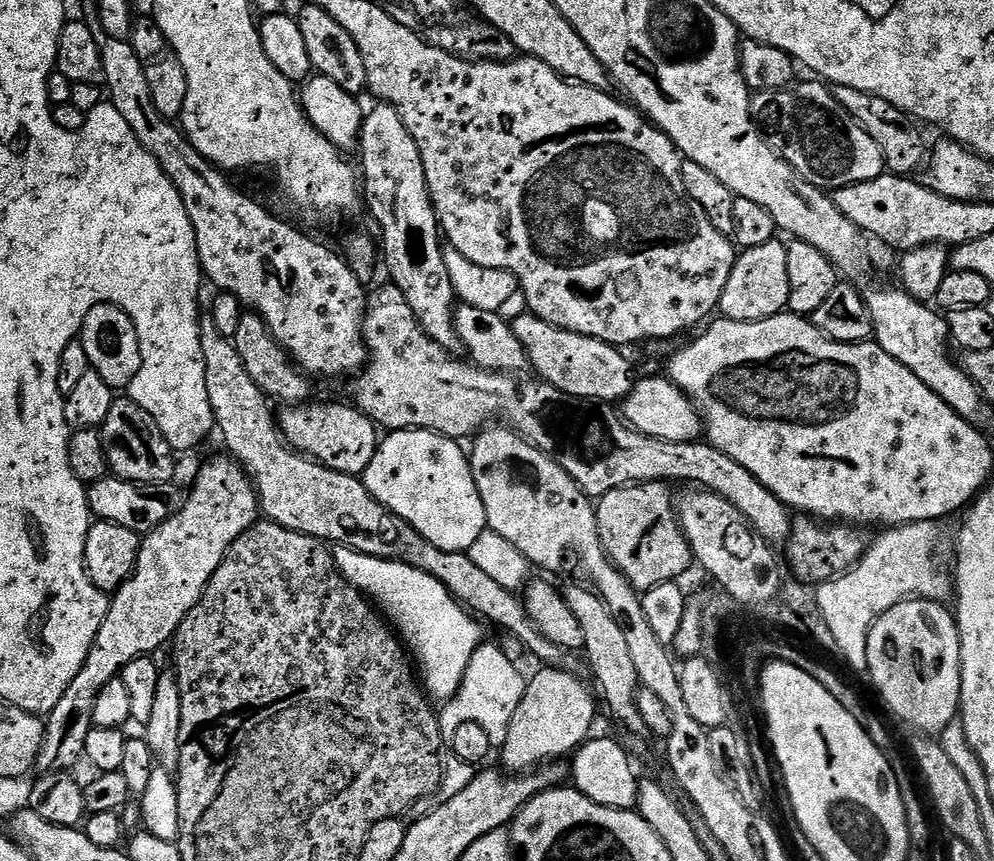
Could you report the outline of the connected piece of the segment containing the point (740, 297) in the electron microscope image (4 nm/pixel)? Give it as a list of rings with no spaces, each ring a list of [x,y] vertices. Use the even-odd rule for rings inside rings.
[[[777,238],[765,242],[762,246],[743,249],[736,257],[734,270],[730,270],[730,278],[726,282],[726,290],[722,290],[722,298],[718,305],[718,312],[726,320],[765,320],[785,311],[790,298],[790,270],[786,267],[787,243]]]

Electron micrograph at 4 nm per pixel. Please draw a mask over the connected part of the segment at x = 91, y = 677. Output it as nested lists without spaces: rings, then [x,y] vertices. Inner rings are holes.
[[[231,455],[216,456],[209,464],[200,468],[192,489],[183,497],[180,509],[166,522],[162,522],[141,539],[136,568],[132,577],[116,589],[111,597],[108,613],[102,622],[102,630],[98,630],[98,638],[94,638],[94,646],[90,646],[90,654],[86,654],[86,662],[82,670],[70,682],[66,694],[54,706],[54,710],[47,713],[44,725],[44,745],[40,751],[40,757],[36,759],[36,768],[41,773],[63,772],[72,770],[79,760],[85,759],[84,747],[86,746],[86,734],[94,726],[92,715],[96,704],[96,695],[101,692],[111,680],[117,679],[123,673],[130,662],[137,660],[139,656],[152,656],[163,646],[171,641],[180,630],[180,624],[194,610],[194,606],[202,598],[214,570],[226,558],[230,546],[246,530],[250,530],[257,523],[261,515],[260,497],[256,491],[256,485],[252,483],[252,477],[248,475],[240,461]]]

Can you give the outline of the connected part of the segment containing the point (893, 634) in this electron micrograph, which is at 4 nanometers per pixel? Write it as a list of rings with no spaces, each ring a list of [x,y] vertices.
[[[903,600],[877,618],[868,635],[867,675],[872,675],[872,684],[880,691],[885,706],[898,719],[917,728],[920,734],[943,732],[946,726],[953,724],[960,711],[960,635],[955,615],[944,608],[947,607],[938,600]]]

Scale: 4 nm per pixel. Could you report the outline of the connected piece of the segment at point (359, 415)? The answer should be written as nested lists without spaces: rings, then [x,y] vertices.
[[[312,403],[288,406],[283,409],[284,413],[282,411],[279,413],[278,427],[284,433],[284,439],[297,452],[312,457],[330,470],[363,477],[366,466],[370,466],[370,458],[374,458],[376,448],[382,439],[378,425],[351,403],[348,403],[349,405]]]

